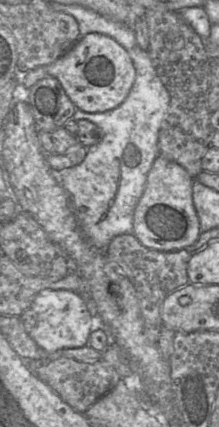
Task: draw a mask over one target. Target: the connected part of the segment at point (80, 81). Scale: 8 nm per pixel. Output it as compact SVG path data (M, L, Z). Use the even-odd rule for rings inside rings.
M89 33L80 37L70 50L52 64L17 76L17 82L29 89L47 76L60 82L77 109L102 113L118 107L126 99L135 81L135 68L128 52L114 39L100 33Z

